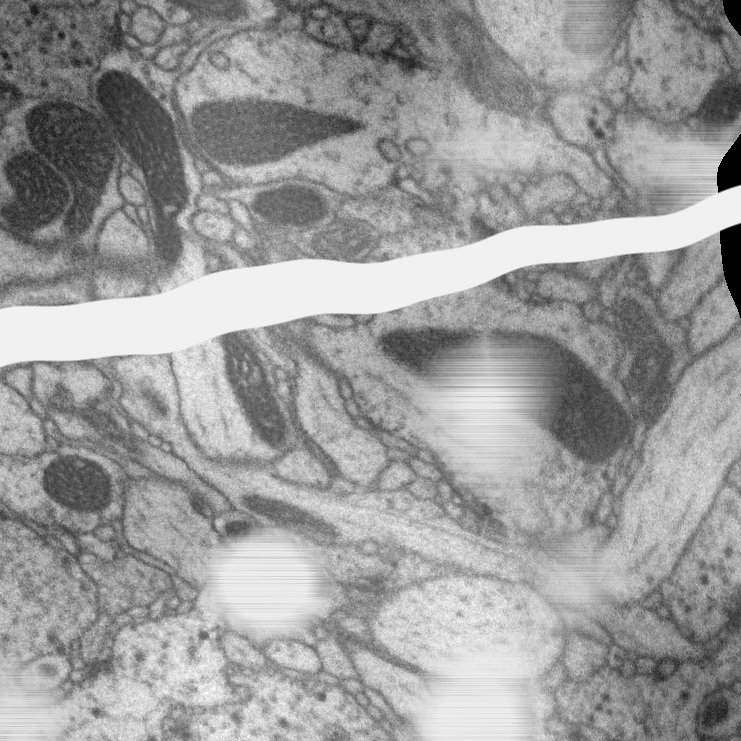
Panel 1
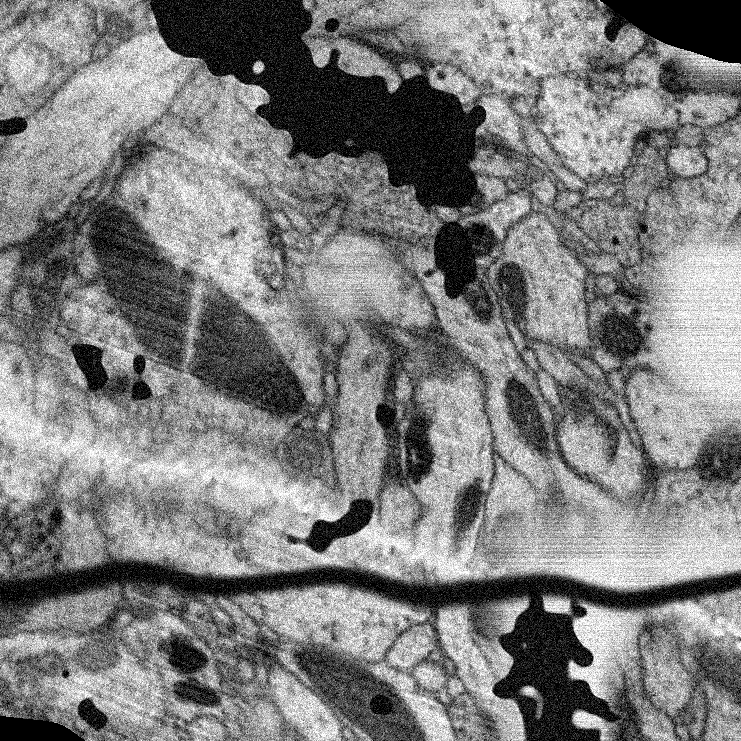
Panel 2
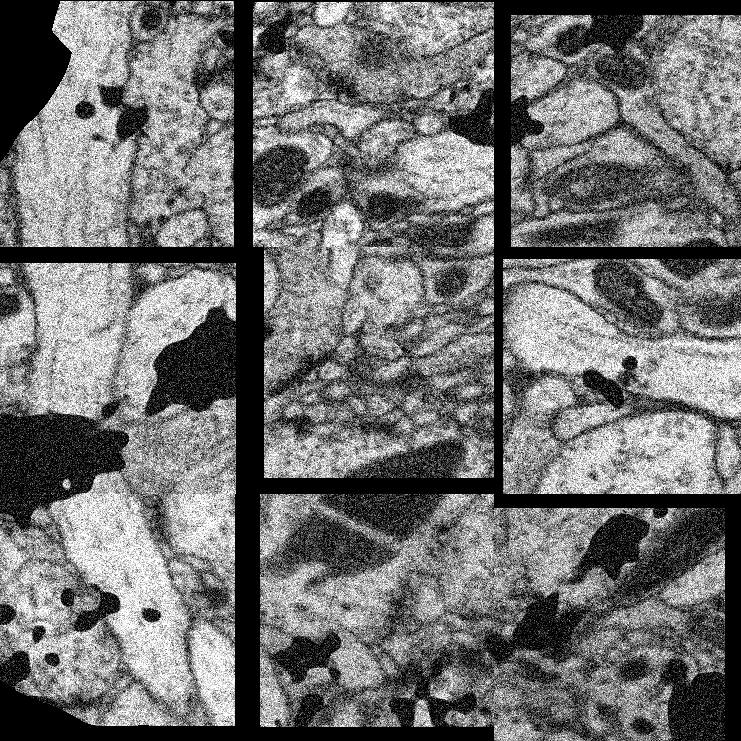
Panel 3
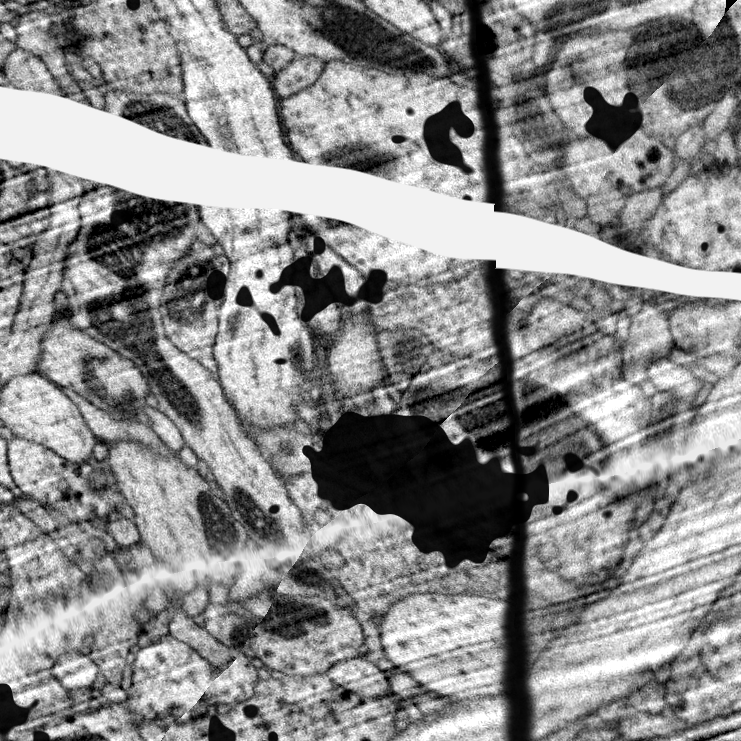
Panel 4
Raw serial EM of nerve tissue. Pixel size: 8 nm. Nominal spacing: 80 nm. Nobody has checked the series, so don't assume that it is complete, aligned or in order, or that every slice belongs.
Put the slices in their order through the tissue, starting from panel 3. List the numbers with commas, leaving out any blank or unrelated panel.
3, 4, 2, 1

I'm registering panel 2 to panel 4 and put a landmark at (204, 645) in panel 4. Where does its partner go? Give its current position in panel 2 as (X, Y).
(557, 163)

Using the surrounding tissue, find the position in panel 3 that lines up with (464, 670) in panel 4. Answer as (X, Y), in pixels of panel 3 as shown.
(151, 326)

